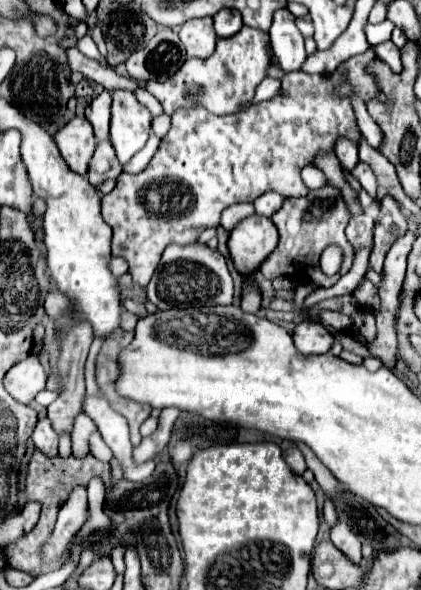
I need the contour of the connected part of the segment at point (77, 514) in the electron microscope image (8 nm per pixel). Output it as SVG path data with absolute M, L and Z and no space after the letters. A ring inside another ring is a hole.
M78 486L72 490L66 506L62 506L62 512L58 514L56 528L44 546L46 558L60 558L60 554L66 550L74 534L82 528L82 524L88 518L88 504L86 504L86 488Z

